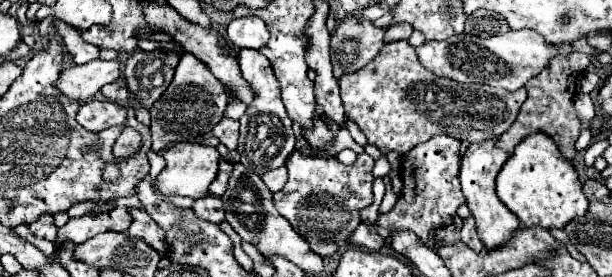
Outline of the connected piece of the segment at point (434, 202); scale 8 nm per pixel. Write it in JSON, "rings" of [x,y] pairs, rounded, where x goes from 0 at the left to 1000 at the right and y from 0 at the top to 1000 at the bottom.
{"rings":[[[716,484],[703,498],[693,520],[683,520],[670,542],[667,563],[657,570],[657,708],[634,773],[621,773],[614,809],[631,830],[673,830],[686,874],[693,874],[699,895],[709,895],[712,845],[709,830],[732,816],[739,787],[745,780],[745,758],[752,736],[758,736],[761,715],[755,715],[755,686],[748,671],[748,599],[752,599],[752,505]]]}

